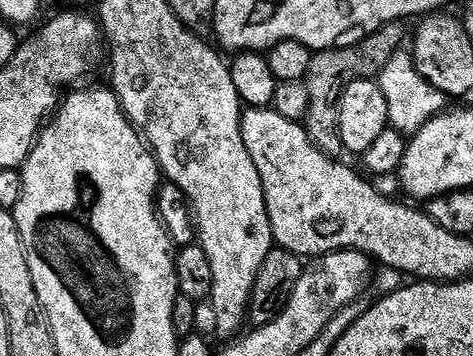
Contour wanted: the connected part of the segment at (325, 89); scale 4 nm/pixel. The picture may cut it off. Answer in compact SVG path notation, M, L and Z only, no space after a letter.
M405 22L386 23L383 27L371 30L367 39L354 43L351 47L335 46L333 49L319 51L310 60L310 68L305 77L308 89L308 109L304 126L311 141L328 156L338 157L343 154L340 125L338 124L338 96L347 83L357 79L374 79L379 76L392 55L399 51L406 39Z

